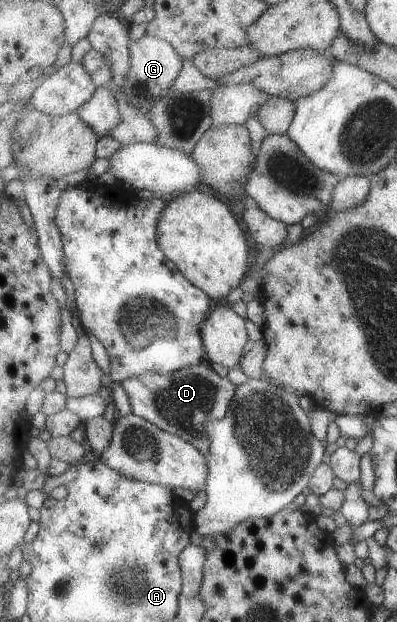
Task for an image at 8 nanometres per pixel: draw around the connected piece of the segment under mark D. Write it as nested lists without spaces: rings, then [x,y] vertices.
[[[208,361],[169,374],[147,372],[143,376],[133,376],[121,386],[128,395],[133,413],[159,426],[161,430],[183,438],[205,456],[211,450],[211,438],[209,432],[205,432],[205,422],[223,418],[237,390],[235,384],[227,378],[221,378]]]

